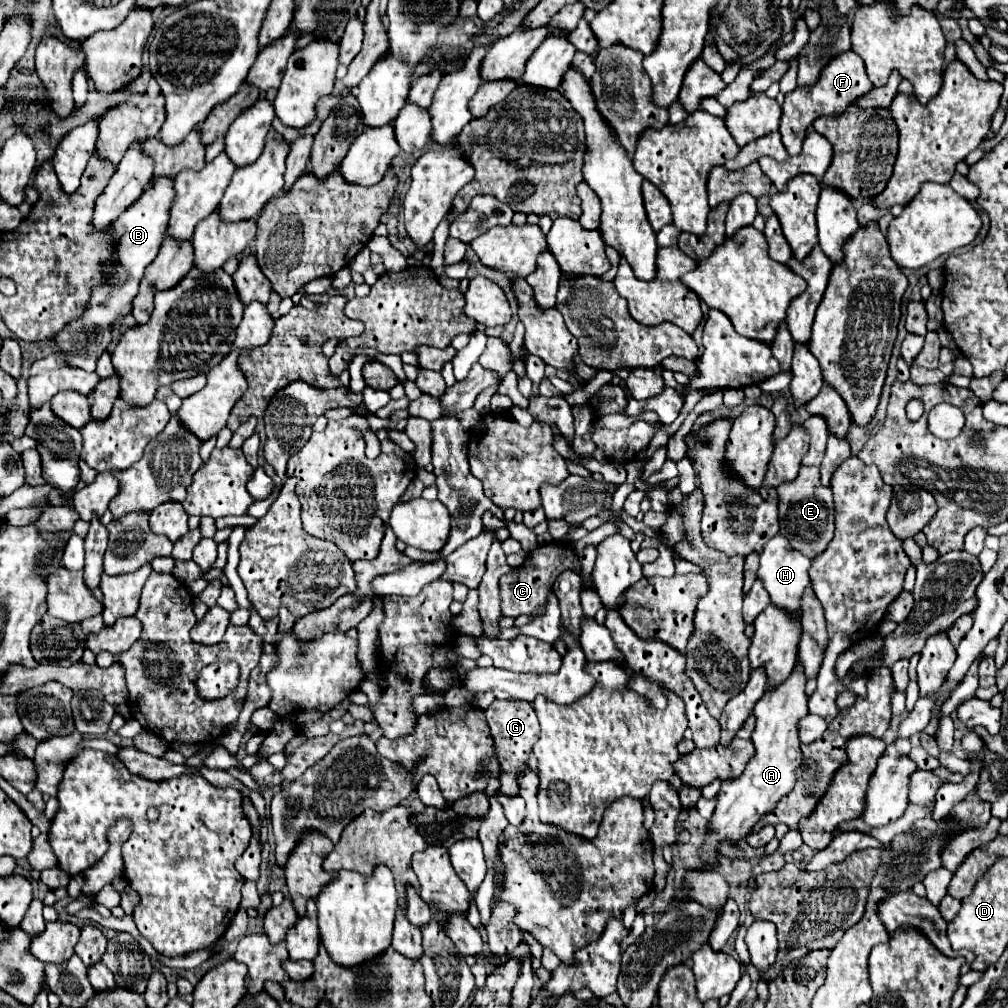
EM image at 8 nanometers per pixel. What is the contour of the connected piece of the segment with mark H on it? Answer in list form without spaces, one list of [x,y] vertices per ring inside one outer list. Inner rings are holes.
[[[776,535],[766,543],[766,547],[760,555],[758,577],[764,583],[764,589],[768,591],[772,605],[776,605],[788,613],[794,613],[798,617],[802,615],[802,595],[804,595],[804,589],[810,585],[810,577],[808,577],[810,563],[812,561],[808,557],[804,557],[802,553],[794,551],[792,545],[788,543],[788,539],[784,539],[782,535]]]

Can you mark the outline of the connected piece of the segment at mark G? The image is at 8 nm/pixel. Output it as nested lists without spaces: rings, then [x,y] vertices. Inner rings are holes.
[[[496,699],[486,711],[486,721],[490,723],[490,733],[494,737],[498,765],[500,765],[500,791],[504,795],[518,795],[518,783],[516,783],[516,771],[522,761],[528,761],[528,755],[532,751],[532,745],[536,743],[540,735],[538,719],[534,713],[532,703],[528,701],[500,701]]]

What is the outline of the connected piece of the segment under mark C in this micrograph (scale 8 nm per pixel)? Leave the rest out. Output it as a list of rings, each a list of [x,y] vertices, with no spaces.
[[[548,543],[548,545],[538,545],[536,547],[536,559],[526,559],[522,567],[518,567],[516,571],[510,571],[508,575],[500,577],[500,597],[502,597],[502,615],[504,617],[512,617],[516,619],[518,615],[534,615],[534,611],[538,613],[546,601],[548,601],[548,593],[552,591],[552,585],[556,581],[556,577],[562,571],[576,571],[580,573],[580,559],[576,553],[568,551],[566,545],[562,547],[560,543]]]

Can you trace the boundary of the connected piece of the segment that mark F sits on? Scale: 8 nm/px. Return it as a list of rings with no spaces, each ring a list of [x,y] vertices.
[[[844,51],[836,59],[832,59],[828,67],[824,67],[814,87],[798,87],[796,91],[788,93],[782,105],[782,123],[780,123],[780,135],[788,155],[800,155],[804,135],[818,117],[842,115],[848,109],[848,105],[856,103],[860,95],[868,95],[868,91],[872,91],[872,83],[866,75],[864,61],[854,51]]]

